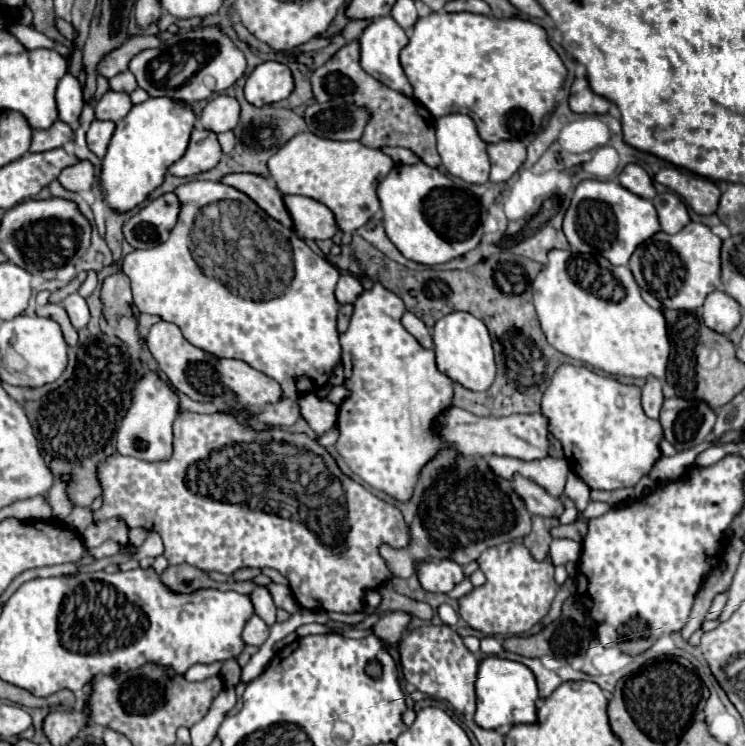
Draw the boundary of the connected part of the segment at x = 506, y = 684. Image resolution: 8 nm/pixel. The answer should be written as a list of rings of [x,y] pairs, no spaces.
[[[484,657],[478,665],[476,679],[476,715],[474,721],[482,729],[498,729],[502,725],[534,723],[536,721],[538,687],[532,671],[516,661],[500,657]]]

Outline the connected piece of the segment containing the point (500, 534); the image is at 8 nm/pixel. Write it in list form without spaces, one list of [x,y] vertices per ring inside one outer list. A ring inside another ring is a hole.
[[[458,455],[458,473],[442,475],[438,485],[428,491],[420,513],[410,525],[412,541],[406,549],[380,545],[380,555],[388,561],[396,577],[410,577],[414,559],[450,559],[458,565],[476,561],[492,545],[520,539],[532,529],[530,513],[510,483],[496,477],[484,459]],[[450,517],[450,521],[448,521]]]

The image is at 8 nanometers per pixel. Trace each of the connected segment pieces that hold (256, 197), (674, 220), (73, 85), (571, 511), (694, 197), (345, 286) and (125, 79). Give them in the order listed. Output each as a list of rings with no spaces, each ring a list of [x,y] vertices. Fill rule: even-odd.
[[[232,173],[232,175],[224,177],[224,183],[238,189],[238,191],[242,191],[242,193],[246,193],[272,219],[280,221],[284,227],[294,229],[290,213],[284,205],[284,199],[282,199],[280,191],[270,181],[266,181],[264,177],[258,177],[258,175],[252,175],[252,173]]]
[[[662,193],[662,195],[656,195],[652,199],[654,207],[656,207],[656,213],[658,213],[658,221],[660,221],[660,227],[664,233],[678,233],[682,227],[686,227],[690,223],[690,217],[688,217],[688,207],[684,205],[684,201],[674,195],[674,193]]]
[[[66,73],[60,79],[58,91],[56,91],[56,103],[58,103],[58,111],[60,111],[60,121],[64,121],[72,129],[76,129],[78,117],[84,107],[84,99],[82,99],[82,85],[74,75]]]
[[[560,495],[558,499],[560,499],[562,505],[564,505],[562,515],[560,515],[560,523],[576,523],[576,521],[582,519],[582,513],[578,511],[578,507],[576,507],[576,503],[574,503],[572,499],[568,499],[566,495]]]
[[[664,167],[656,173],[656,181],[676,191],[698,215],[712,215],[718,209],[720,189],[710,179],[686,173],[676,167]]]
[[[340,275],[338,285],[336,285],[336,299],[340,303],[354,303],[360,293],[362,293],[362,285],[356,277]]]
[[[124,71],[124,73],[120,73],[120,75],[116,75],[116,77],[110,79],[110,89],[112,89],[112,91],[132,93],[134,89],[138,89],[138,83],[136,83],[136,79],[132,77],[130,71]]]

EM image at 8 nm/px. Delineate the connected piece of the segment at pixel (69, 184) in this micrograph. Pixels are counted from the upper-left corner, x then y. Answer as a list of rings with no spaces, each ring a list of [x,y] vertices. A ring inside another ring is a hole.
[[[80,159],[76,161],[76,165],[64,167],[58,181],[68,191],[86,191],[94,183],[94,173],[94,165],[88,159]]]

